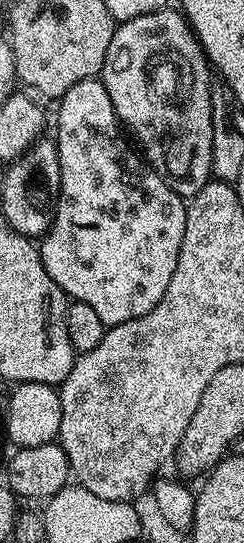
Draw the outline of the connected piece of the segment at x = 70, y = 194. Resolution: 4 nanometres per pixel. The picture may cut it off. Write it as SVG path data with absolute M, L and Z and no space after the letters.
M90 77L81 83L73 83L73 87L69 87L69 91L65 91L65 95L58 105L59 122L55 125L53 140L61 165L59 200L55 207L51 228L47 230L39 245L39 254L43 260L45 271L49 271L53 283L57 283L57 287L61 287L71 301L89 303L89 307L93 307L93 311L97 311L97 316L101 318L104 327L120 325L129 319L137 319L141 315L153 311L153 307L157 307L161 295L165 295L165 287L169 287L169 279L173 279L173 271L177 271L177 255L181 251L181 239L185 235L187 205L184 198L176 195L161 179L161 175L157 175L146 160L129 144L128 138L119 124L119 116L113 111L113 99L109 99L109 91L105 91L102 80Z

